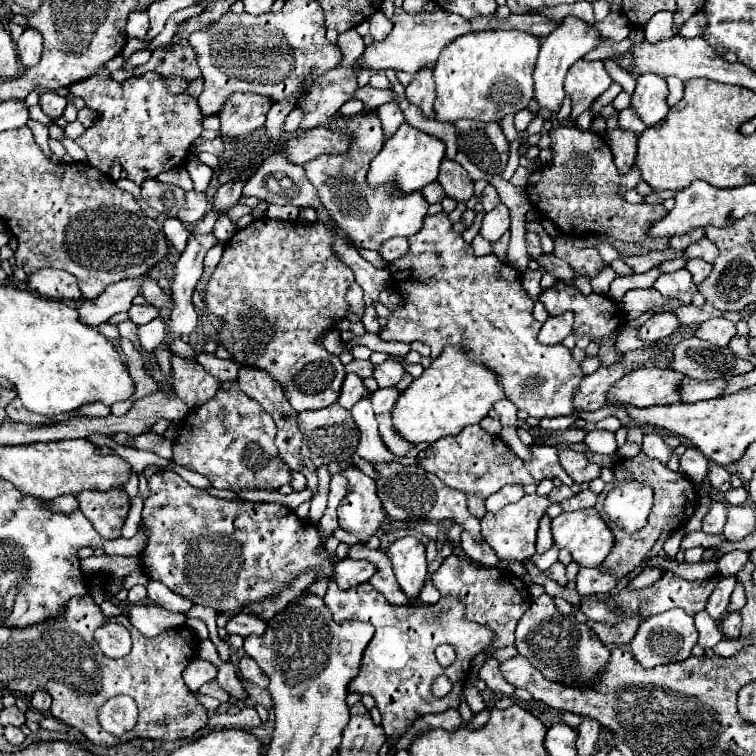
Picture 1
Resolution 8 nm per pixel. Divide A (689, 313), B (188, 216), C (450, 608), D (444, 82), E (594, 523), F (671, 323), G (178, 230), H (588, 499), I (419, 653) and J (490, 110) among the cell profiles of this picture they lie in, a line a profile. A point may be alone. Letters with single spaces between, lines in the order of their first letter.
A
B
C I
D J
E
F
G
H

